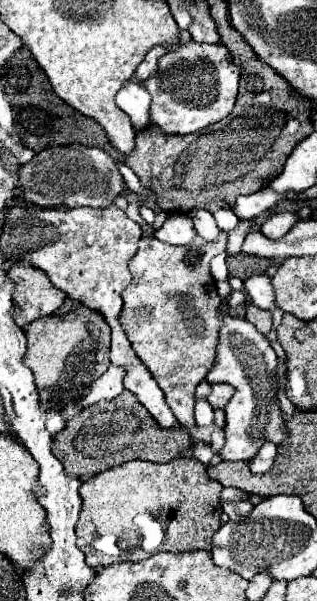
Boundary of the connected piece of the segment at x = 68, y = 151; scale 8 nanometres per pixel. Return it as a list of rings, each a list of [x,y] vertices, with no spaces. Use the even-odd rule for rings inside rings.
[[[65,145],[39,151],[29,163],[17,169],[17,195],[39,207],[107,207],[125,191],[117,163],[99,147]]]

